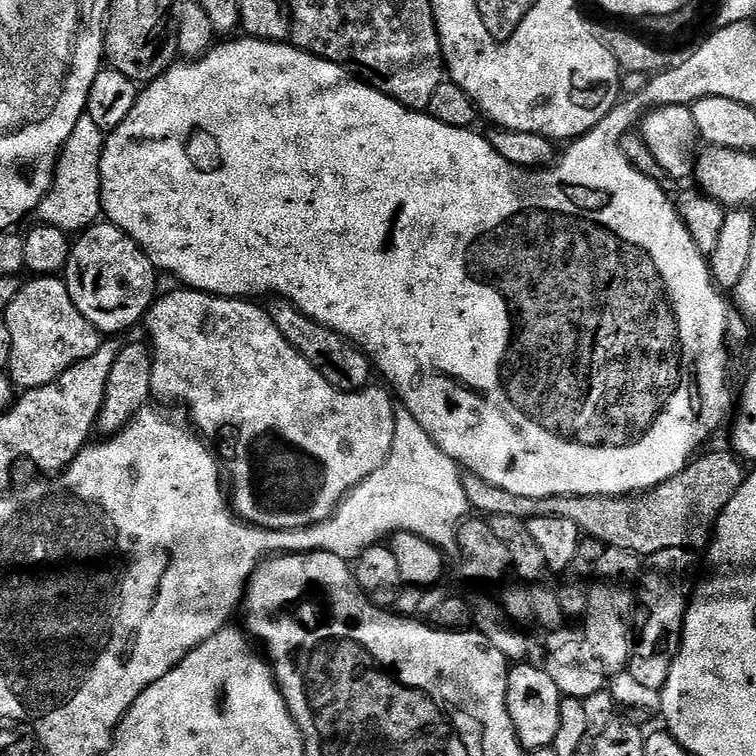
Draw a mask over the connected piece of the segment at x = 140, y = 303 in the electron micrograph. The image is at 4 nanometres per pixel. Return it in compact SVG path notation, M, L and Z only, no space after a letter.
M97 222L75 237L66 269L74 306L101 334L120 334L116 332L124 332L147 317L157 295L156 276L158 270L148 255L121 228L107 222Z

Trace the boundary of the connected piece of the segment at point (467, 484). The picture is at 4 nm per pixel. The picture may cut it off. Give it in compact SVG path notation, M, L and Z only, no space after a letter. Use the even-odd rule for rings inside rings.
M708 452L697 455L674 478L662 482L646 492L630 496L551 496L550 498L522 498L520 492L502 490L486 478L465 471L462 479L468 507L484 518L509 516L530 521L534 518L570 518L585 537L609 548L633 552L641 558L651 558L662 550L675 548L707 549L712 543L716 523L726 510L730 498L738 494L746 475L745 461L735 452Z

